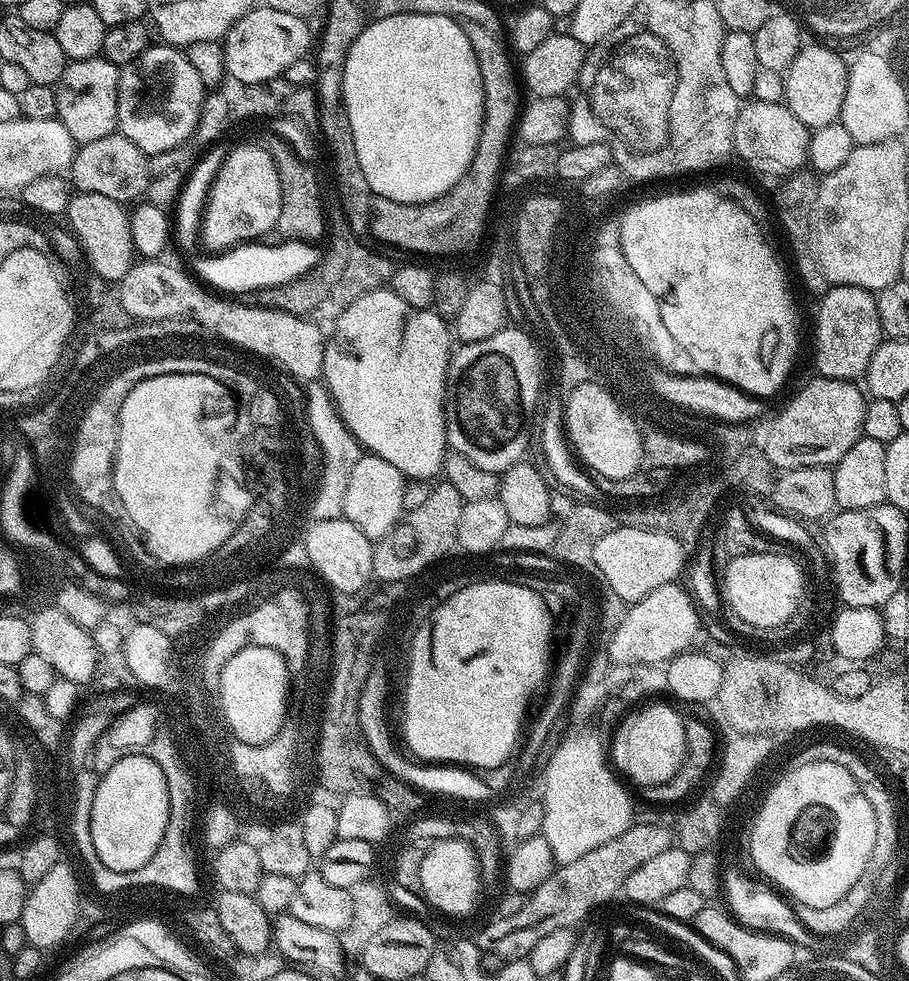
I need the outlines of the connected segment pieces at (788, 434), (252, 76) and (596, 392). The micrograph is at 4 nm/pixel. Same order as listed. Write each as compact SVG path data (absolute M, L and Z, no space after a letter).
M817 375L816 380L812 380L780 413L776 416L776 421L768 428L768 437L762 440L763 451L773 463L776 470L783 470L785 468L797 468L798 466L822 466L823 464L835 466L842 458L842 454L846 454L846 450L850 450L850 446L854 446L854 442L859 440L864 430L864 405L866 403L866 396L863 391L856 389L857 385L851 380L835 380L834 378L826 378L822 375Z
M254 6L224 35L224 70L240 86L269 83L285 75L290 66L309 55L314 35L307 29L305 17L286 14L263 6Z
M585 386L576 392L576 396L571 396L572 400L563 405L563 421L566 425L567 439L574 449L575 455L585 464L588 463L600 476L605 476L608 482L616 480L627 481L635 472L641 471L640 459L644 454L643 443L636 441L636 432L632 432L632 424L616 412L616 404L613 400L608 400L605 392L600 392L600 388Z

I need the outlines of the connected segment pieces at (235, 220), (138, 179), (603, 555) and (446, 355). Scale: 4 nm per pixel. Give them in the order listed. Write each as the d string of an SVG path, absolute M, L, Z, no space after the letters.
M259 143L240 144L229 151L212 183L208 194L208 207L204 209L202 237L209 253L256 242L267 232L271 233L278 222L278 210L282 210L282 186L278 182L278 170L274 158Z
M117 130L106 138L79 145L76 157L72 159L71 176L70 184L76 192L103 194L105 198L114 198L118 203L127 205L128 200L139 201L148 191L148 156Z
M648 526L620 527L606 534L593 550L595 571L610 584L610 589L625 602L646 598L650 590L679 581L686 563L686 549L669 532L652 531Z
M380 286L372 291L376 292L368 292L365 296L358 297L337 318L336 329L333 330L332 336L330 332L324 345L324 375L322 380L335 403L337 412L344 419L344 425L348 427L371 455L390 462L390 466L398 466L400 473L408 480L431 481L433 478L441 475L444 466L444 457L450 448L448 427L444 421L444 390L448 386L448 362L450 359L448 336L450 340L450 328L449 325L448 328L444 325L447 324L445 317L441 316L439 312L410 306L406 302L402 302L402 298L398 298L398 294L394 294L387 287Z

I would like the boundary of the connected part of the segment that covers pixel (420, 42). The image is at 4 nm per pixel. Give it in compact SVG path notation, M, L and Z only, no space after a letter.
M404 12L373 19L363 25L361 33L349 47L343 70L344 106L348 112L350 130L353 134L352 148L357 156L362 174L365 175L371 195L383 201L392 200L399 206L401 204L425 204L451 190L463 178L471 165L484 120L482 77L479 74L478 62L475 60L475 52L471 49L466 36L465 27L455 19L442 17L439 14Z

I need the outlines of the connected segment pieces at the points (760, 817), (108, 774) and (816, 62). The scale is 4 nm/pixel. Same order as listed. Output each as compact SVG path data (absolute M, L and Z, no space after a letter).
M810 762L809 765L801 766L798 770L787 770L783 775L784 777L765 794L764 801L760 804L760 809L755 809L754 812L753 866L759 875L762 874L769 880L764 879L769 885L775 886L785 897L791 898L790 896L793 896L797 900L795 902L797 905L824 909L838 902L858 882L859 876L866 868L867 858L870 856L871 851L874 850L874 806L870 806L866 796L863 794L862 785L851 776L850 771L840 765L836 765L834 762Z
M131 754L113 759L103 769L100 785L95 785L90 834L104 866L118 872L139 872L148 868L154 850L166 834L168 791L162 766L145 756Z
M805 43L800 53L794 58L794 62L783 73L784 99L783 103L809 130L815 130L822 126L830 126L840 119L842 102L846 94L846 82L848 81L848 64L832 48L827 48L827 43Z

